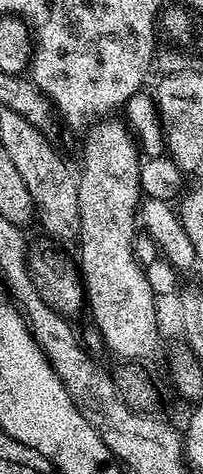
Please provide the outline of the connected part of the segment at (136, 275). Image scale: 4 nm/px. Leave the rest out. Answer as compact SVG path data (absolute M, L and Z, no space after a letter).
M99 120L90 127L91 139L87 142L87 155L83 158L83 171L78 171L79 187L77 188L77 208L79 209L79 236L77 239L77 247L79 246L79 256L77 255L77 265L79 273L82 275L83 287L86 290L86 305L91 310L91 316L95 320L93 322L94 329L98 330L99 337L104 347L108 346L113 353L120 359L123 364L134 364L137 367L152 368L163 358L163 340L161 335L158 318L155 315L155 300L157 295L153 292L153 288L149 288L149 280L147 279L147 271L137 260L137 256L133 252L133 240L137 233L137 215L141 205L141 195L143 189L139 181L141 180L141 147L134 134L131 133L126 121L111 122L115 120Z

